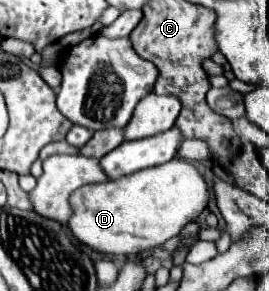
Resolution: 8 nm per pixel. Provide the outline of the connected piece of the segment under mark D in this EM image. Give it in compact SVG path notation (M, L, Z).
M177 157L177 159L171 159L169 163L141 169L127 177L109 179L105 183L85 185L77 189L77 193L73 193L71 197L73 217L69 219L69 229L81 243L89 245L95 251L101 251L109 257L111 255L127 257L127 255L137 255L155 245L163 245L167 239L179 235L189 221L195 221L201 215L207 203L209 203L209 185L205 183L203 175L195 169L193 163Z

